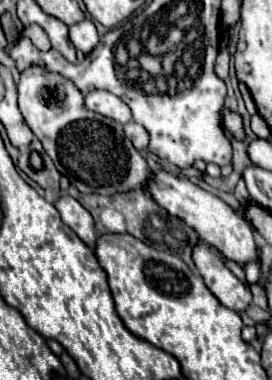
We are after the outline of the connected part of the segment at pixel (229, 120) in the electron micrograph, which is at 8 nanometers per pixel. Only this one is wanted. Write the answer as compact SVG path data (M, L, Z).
M223 107L223 131L227 133L229 139L245 139L241 115L231 111L229 107Z

